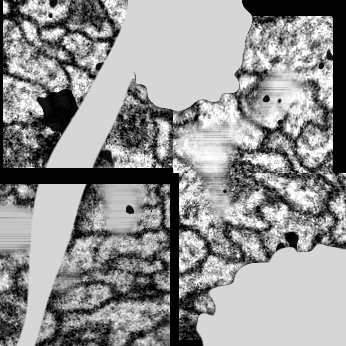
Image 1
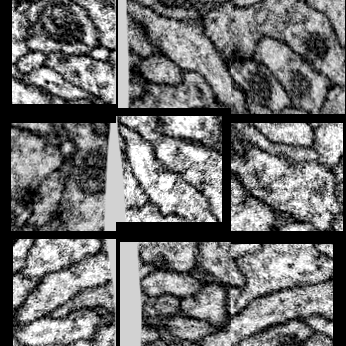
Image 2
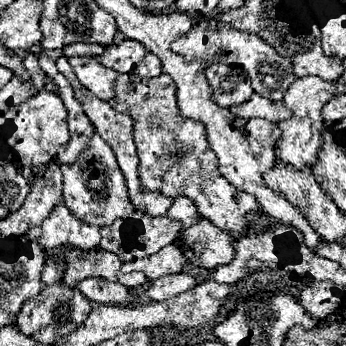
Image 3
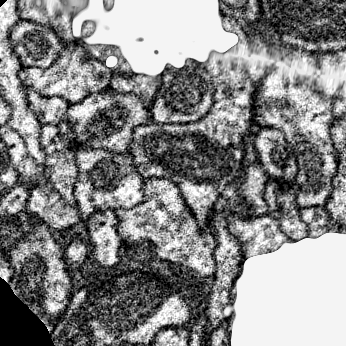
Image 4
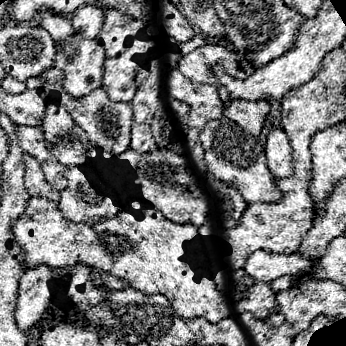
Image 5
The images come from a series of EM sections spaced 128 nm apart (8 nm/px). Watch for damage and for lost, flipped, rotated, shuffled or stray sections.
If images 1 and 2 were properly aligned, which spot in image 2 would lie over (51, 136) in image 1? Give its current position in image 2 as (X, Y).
(53, 200)

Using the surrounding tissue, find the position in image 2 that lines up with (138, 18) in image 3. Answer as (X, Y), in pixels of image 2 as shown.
(140, 15)

